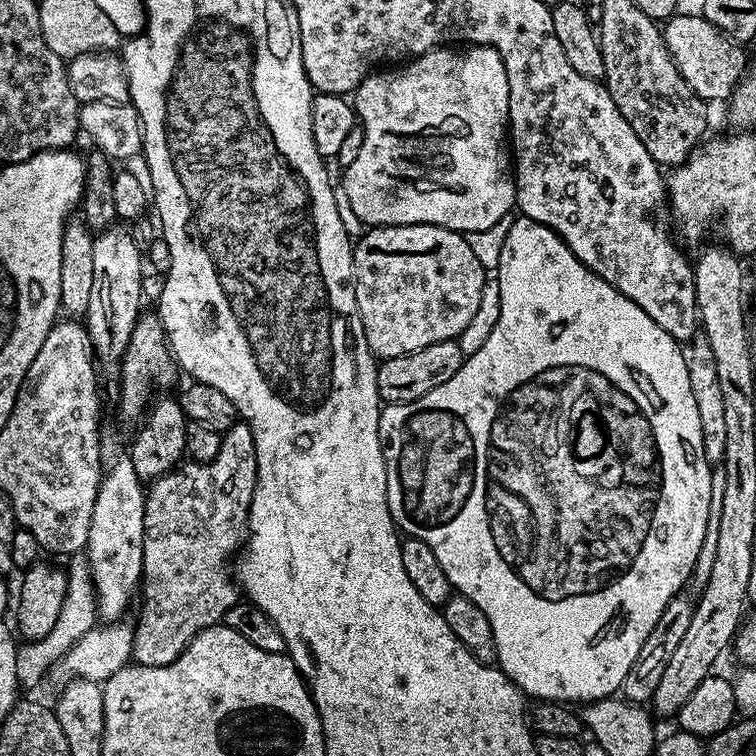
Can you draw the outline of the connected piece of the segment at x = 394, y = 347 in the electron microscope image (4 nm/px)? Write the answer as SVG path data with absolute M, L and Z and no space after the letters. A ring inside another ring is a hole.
M385 224L383 226L372 226L359 241L355 241L352 249L352 275L356 285L356 308L360 311L360 321L364 327L364 341L368 343L368 349L372 355L380 360L389 360L410 354L414 350L422 350L434 342L443 340L456 340L466 326L470 326L470 318L474 318L475 311L478 310L478 302L482 302L482 290L486 273L480 265L480 260L476 257L476 252L467 244L465 237L459 232L452 232L449 228L439 228L433 224ZM384 320L392 320L392 328L384 328Z

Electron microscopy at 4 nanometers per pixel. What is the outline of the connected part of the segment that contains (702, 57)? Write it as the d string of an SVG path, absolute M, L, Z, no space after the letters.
M677 14L663 25L664 45L672 55L674 66L686 78L690 90L698 94L705 102L712 100L727 101L741 77L745 75L744 51L735 40L729 40L724 33L705 20L703 15L683 16Z

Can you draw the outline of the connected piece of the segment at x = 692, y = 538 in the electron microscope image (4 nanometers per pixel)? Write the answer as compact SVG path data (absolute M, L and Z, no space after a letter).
M519 218L508 228L504 236L504 245L500 248L500 269L494 272L494 278L500 284L500 313L498 322L494 322L494 330L490 330L490 338L481 348L471 353L465 359L464 364L442 386L434 386L422 398L418 398L409 404L384 404L380 410L380 447L384 449L384 465L386 466L386 490L388 491L388 505L392 520L397 529L405 537L421 540L434 550L434 558L438 558L438 566L446 570L446 578L450 578L453 589L459 595L465 596L486 618L492 627L492 643L494 645L494 656L505 676L520 689L521 693L529 697L537 696L540 702L569 702L568 700L584 700L593 702L611 697L621 691L626 674L634 666L634 662L640 656L642 646L646 638L654 630L658 618L664 613L664 607L672 600L677 599L680 587L694 575L696 559L702 550L703 538L706 537L707 520L710 518L711 504L711 480L713 465L708 463L708 455L704 453L704 424L698 414L698 406L694 398L694 390L690 386L690 374L688 373L688 361L681 345L646 310L639 308L634 301L626 298L610 282L598 278L588 269L583 262L571 252L564 244L564 239L558 233L547 228L545 224L539 224L527 218Z

